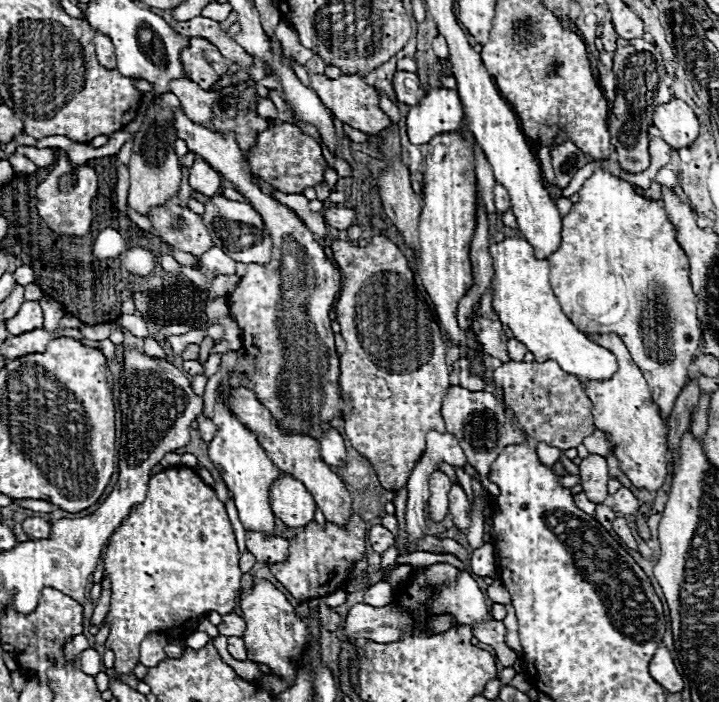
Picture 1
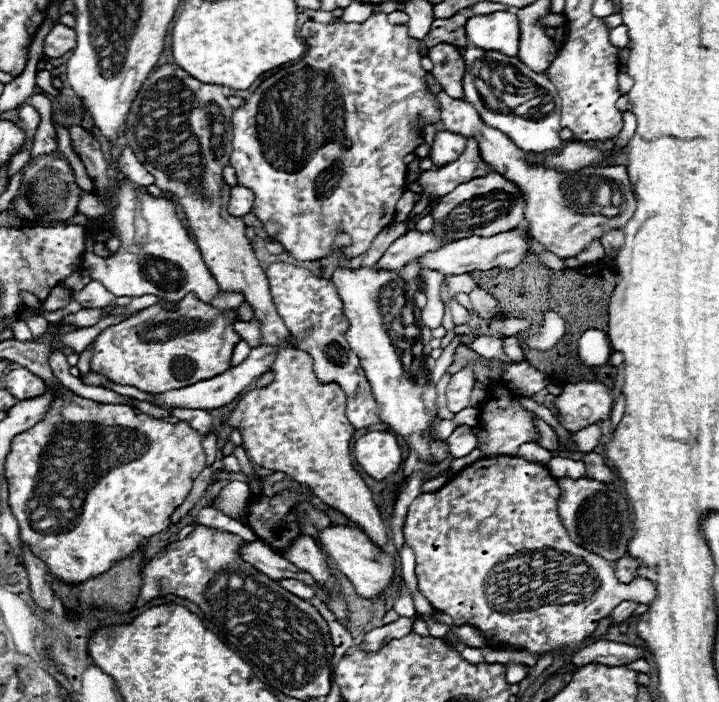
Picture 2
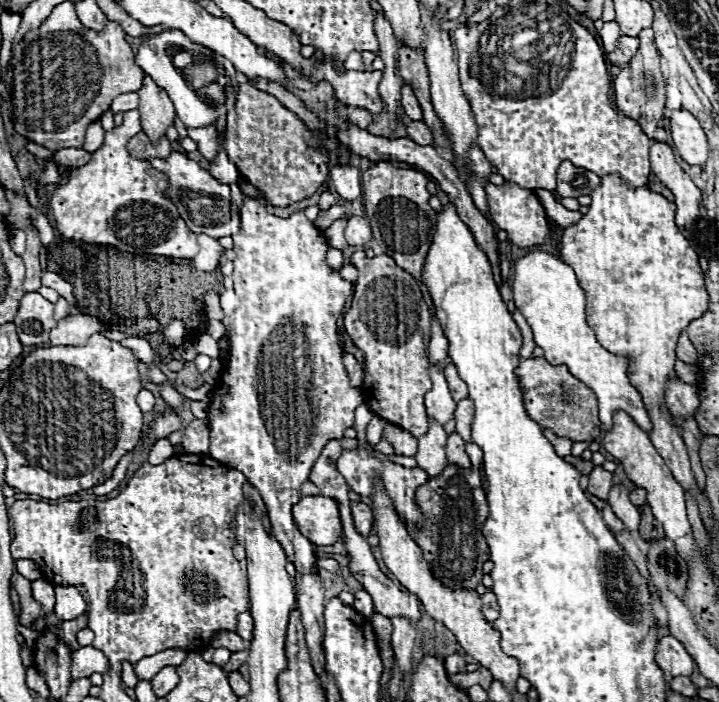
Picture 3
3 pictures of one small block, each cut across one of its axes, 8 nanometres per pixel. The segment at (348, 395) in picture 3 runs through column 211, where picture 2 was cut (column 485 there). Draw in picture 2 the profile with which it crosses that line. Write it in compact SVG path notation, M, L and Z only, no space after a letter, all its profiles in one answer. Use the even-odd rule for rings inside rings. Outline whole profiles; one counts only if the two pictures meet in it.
M494 384L488 392L488 400L486 404L480 408L482 414L480 414L480 422L482 426L474 426L472 430L476 432L478 436L478 448L482 450L484 456L502 456L502 454L508 454L508 456L516 456L520 444L524 442L536 442L540 432L538 428L532 424L532 412L524 410L512 396L512 392L508 388L504 388L504 384Z

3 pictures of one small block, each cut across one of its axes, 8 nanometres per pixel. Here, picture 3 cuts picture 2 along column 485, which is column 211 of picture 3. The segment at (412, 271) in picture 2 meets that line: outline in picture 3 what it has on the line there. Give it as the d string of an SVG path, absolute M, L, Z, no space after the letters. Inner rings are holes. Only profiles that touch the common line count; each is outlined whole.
M198 234L198 242L200 242L200 252L194 258L194 266L202 272L216 270L220 266L224 248L218 244L216 238L212 238L208 234Z

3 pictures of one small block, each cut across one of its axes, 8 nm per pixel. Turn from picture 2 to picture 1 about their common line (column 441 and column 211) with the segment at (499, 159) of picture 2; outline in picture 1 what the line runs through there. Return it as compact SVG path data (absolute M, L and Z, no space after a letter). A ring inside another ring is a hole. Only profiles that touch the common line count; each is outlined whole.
M174 78L170 82L170 92L180 98L184 114L196 124L210 122L212 104L218 100L218 94L220 94L220 92L202 90L196 82L190 82L188 78Z

